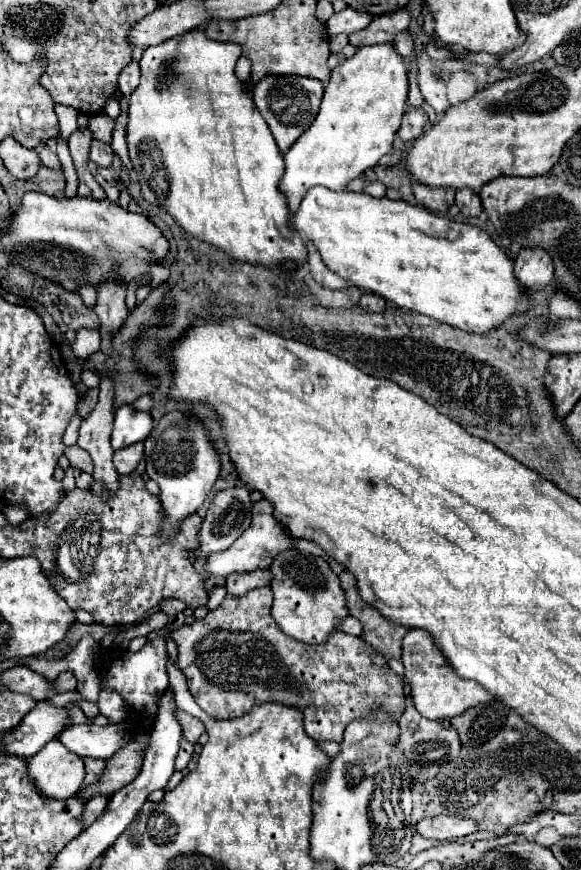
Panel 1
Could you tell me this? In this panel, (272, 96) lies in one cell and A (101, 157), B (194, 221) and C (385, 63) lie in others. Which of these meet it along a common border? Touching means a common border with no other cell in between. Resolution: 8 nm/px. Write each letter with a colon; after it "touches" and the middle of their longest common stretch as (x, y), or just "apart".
A: apart
B: touches (265, 121)
C: touches (311, 122)

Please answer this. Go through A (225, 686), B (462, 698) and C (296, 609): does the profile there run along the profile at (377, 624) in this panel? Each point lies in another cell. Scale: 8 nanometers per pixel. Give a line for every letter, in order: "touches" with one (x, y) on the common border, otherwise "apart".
A: touches (373, 648)
B: touches (401, 643)
C: touches (344, 594)

